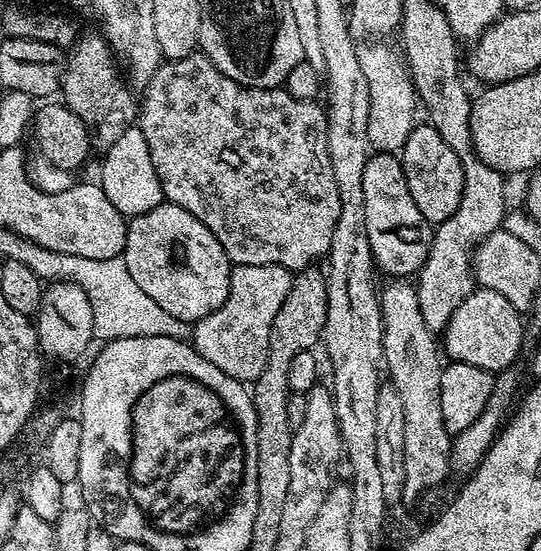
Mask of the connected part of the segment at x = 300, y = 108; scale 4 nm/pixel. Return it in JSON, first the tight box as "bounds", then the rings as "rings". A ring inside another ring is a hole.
{"bounds":[137,52,345,272],"rings":[[[196,52],[184,58],[172,58],[164,61],[157,68],[153,80],[142,91],[141,105],[137,110],[137,127],[144,133],[145,141],[149,144],[153,168],[156,169],[157,179],[163,189],[163,197],[170,205],[185,208],[221,244],[227,253],[228,260],[237,266],[280,266],[292,272],[306,270],[308,266],[318,263],[328,253],[333,239],[333,228],[337,225],[337,216],[345,209],[345,202],[339,195],[340,179],[333,172],[333,164],[329,160],[327,147],[327,111],[318,101],[306,102],[289,96],[286,88],[262,90],[252,86],[242,86],[239,82],[229,80],[202,52]]]}

